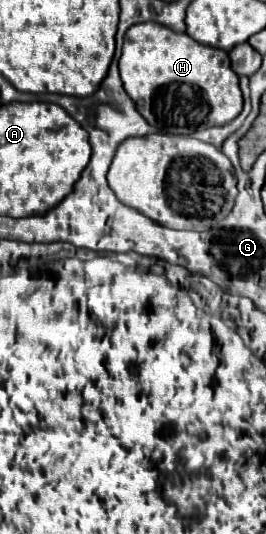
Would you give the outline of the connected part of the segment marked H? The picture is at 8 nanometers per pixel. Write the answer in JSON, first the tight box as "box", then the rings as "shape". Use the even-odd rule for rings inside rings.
{"box":[119,23,243,133],"shape":[[[137,23],[125,33],[125,45],[119,59],[119,71],[125,91],[135,101],[137,111],[163,133],[183,127],[225,125],[243,109],[239,77],[229,65],[223,49],[209,49],[185,33],[171,31],[157,23]]]}

